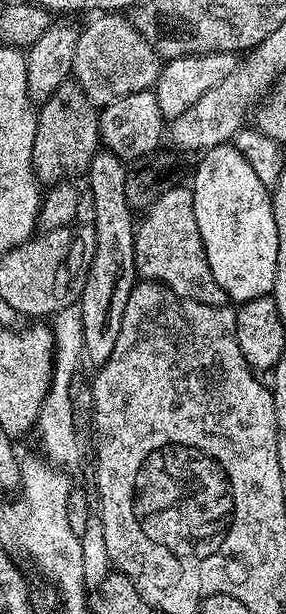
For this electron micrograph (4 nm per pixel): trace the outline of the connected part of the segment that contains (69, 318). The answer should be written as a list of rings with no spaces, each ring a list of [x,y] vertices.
[[[78,306],[67,307],[53,317],[55,332],[55,371],[51,374],[51,389],[41,401],[34,430],[39,431],[39,447],[59,467],[71,467],[79,459],[79,435],[75,410],[71,400],[71,384],[76,382],[79,363],[84,362],[81,337],[81,313]]]

